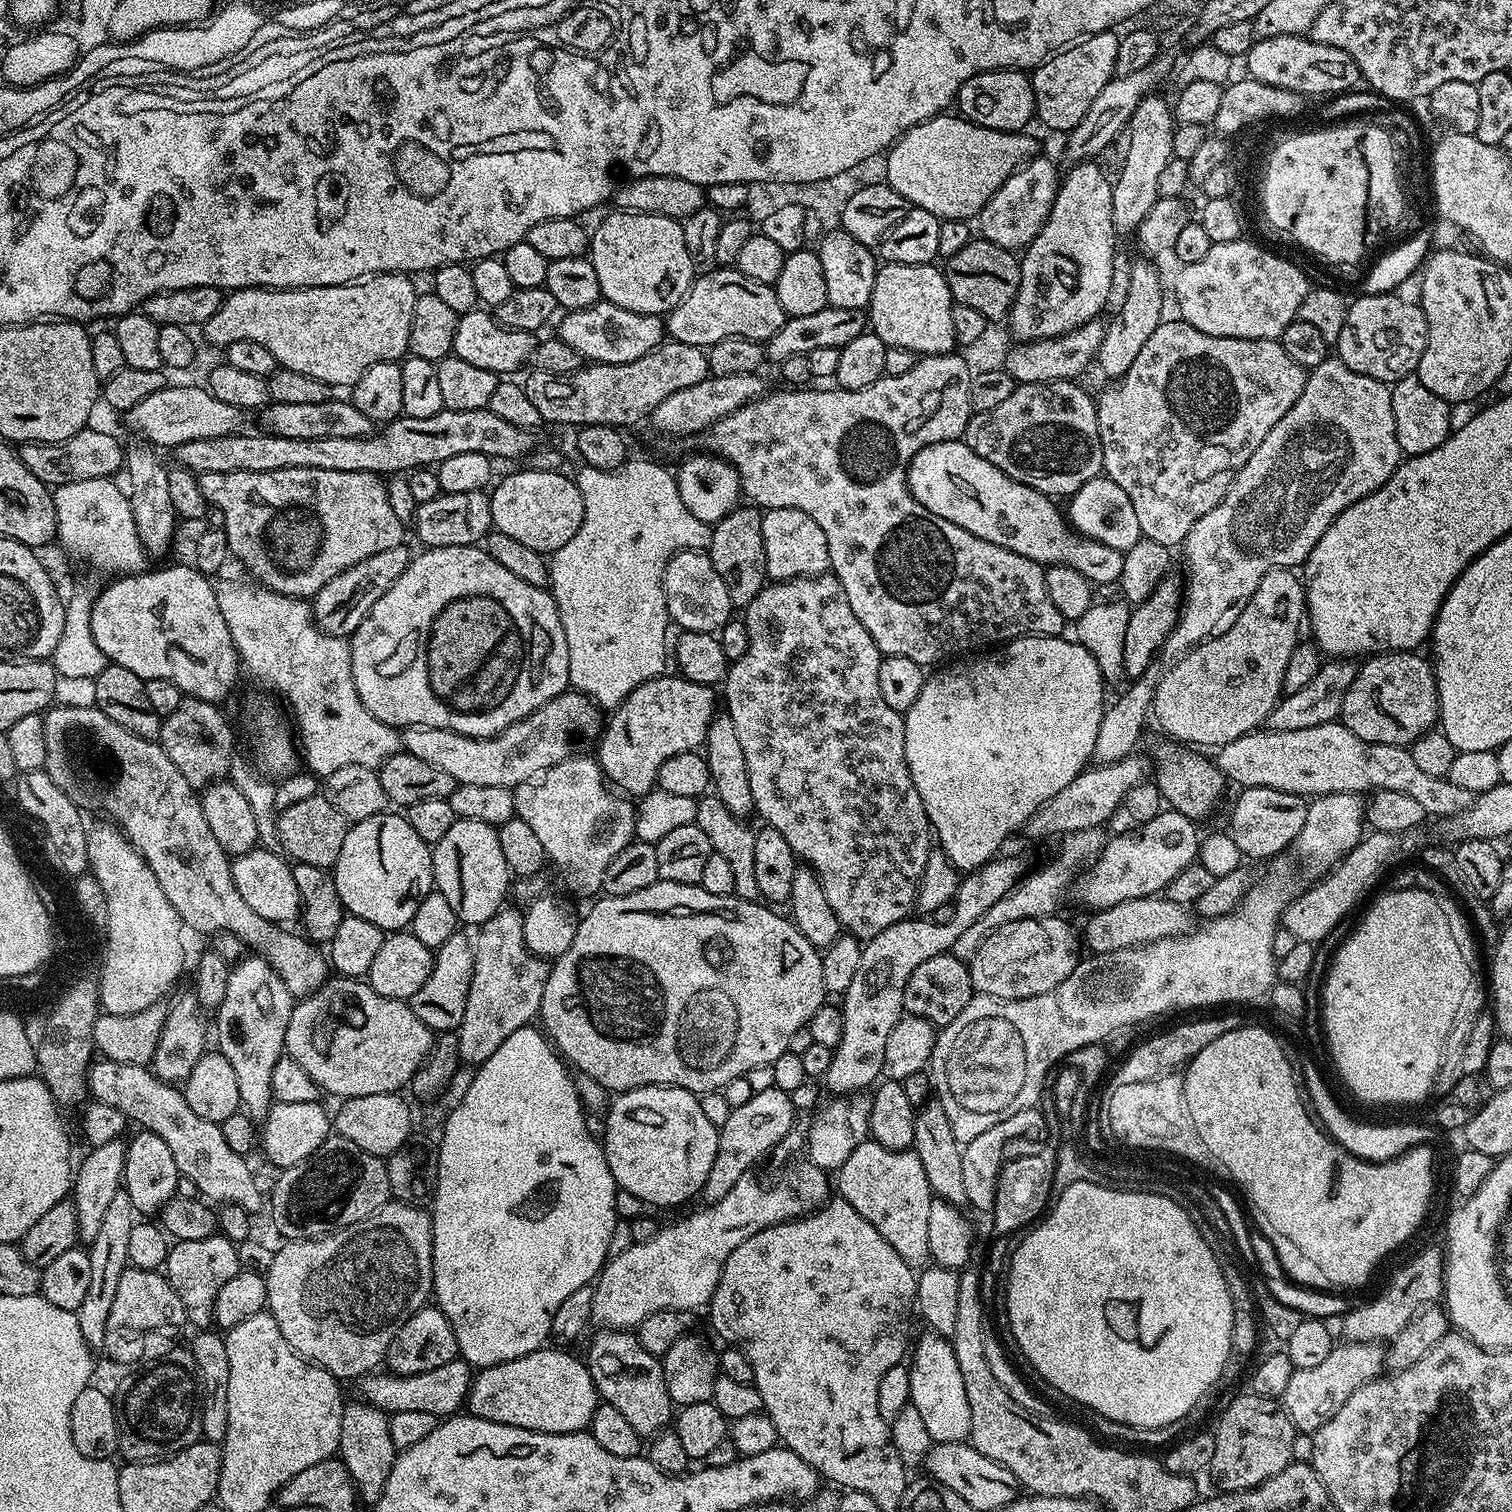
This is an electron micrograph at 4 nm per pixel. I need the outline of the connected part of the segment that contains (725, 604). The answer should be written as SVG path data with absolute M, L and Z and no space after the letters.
M685 550L672 556L664 568L662 586L669 621L675 627L677 624L677 629L716 634L733 619L734 609L730 602L730 593L726 590L726 582L722 582L722 574L714 570L714 562L710 562L703 551Z

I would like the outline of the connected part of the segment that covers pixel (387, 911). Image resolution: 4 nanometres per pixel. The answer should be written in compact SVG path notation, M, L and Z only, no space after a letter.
M385 810L374 818L355 821L342 842L342 854L334 865L334 879L338 898L351 915L366 918L374 926L391 934L411 925L418 902L433 891L433 849L410 826L407 815L395 816L395 811Z

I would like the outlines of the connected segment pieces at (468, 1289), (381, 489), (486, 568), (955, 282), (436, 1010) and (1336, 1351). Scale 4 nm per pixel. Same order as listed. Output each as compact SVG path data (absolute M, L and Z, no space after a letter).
M539 1027L519 1028L510 1034L510 1038L506 1038L506 1042L502 1042L502 1046L498 1046L498 1050L494 1050L494 1054L490 1054L490 1058L486 1058L484 1064L475 1069L461 1105L449 1112L442 1124L444 1133L438 1139L438 1182L430 1204L434 1300L444 1317L452 1323L459 1355L477 1369L522 1358L541 1347L551 1337L554 1310L558 1310L558 1306L562 1306L562 1301L574 1294L574 1290L589 1287L599 1277L613 1251L612 1239L616 1236L616 1224L618 1225L618 1189L614 1174L610 1174L610 1166L606 1162L604 1145L597 1137L595 1140L588 1129L588 1120L584 1117L586 1107L580 1100L577 1081L574 1078L572 1080L571 1075L573 1073L569 1065L561 1059Z
M287 468L266 470L262 474L202 474L199 478L202 494L209 505L222 510L229 553L244 563L245 570L257 585L283 596L316 596L330 578L338 578L338 574L350 570L350 566L374 554L382 554L382 550L390 550L406 540L405 521L393 516L388 485L374 472Z
M467 544L466 546L442 546L441 548L424 548L413 555L412 561L402 570L398 582L370 606L366 618L358 625L350 637L352 645L352 677L358 692L358 698L366 710L378 722L388 724L397 730L410 726L434 726L442 730L457 732L463 736L497 736L514 722L524 720L534 710L541 708L546 702L558 698L569 691L568 651L566 650L566 630L562 630L562 618L558 614L558 606L554 602L548 588L530 586L530 582L522 582L522 578L514 578L506 566L494 562L483 547Z
M973 238L943 263L942 271L955 303L978 310L988 322L1003 321L1007 317L1020 285L1020 262L1015 251L983 238Z
M458 930L434 952L434 967L430 978L422 982L422 990L414 994L410 1001L414 1014L422 1018L426 1027L433 1033L456 1032L462 1022L462 1014L466 1014L466 994L470 994L470 978L474 974L474 944Z
M1340 1342L1330 1350L1329 1356L1319 1366L1293 1368L1290 1382L1282 1397L1284 1413L1290 1418L1292 1427L1297 1433L1315 1434L1327 1420L1334 1418L1338 1410L1366 1382L1381 1375L1385 1349L1379 1343L1357 1344Z

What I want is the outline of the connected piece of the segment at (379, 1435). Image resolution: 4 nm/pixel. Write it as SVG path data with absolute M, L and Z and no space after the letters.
M363 1402L345 1403L342 1414L342 1434L338 1459L346 1466L350 1478L354 1482L359 1499L365 1505L375 1504L386 1486L386 1478L390 1478L390 1470L394 1466L398 1449L390 1439L389 1413Z

